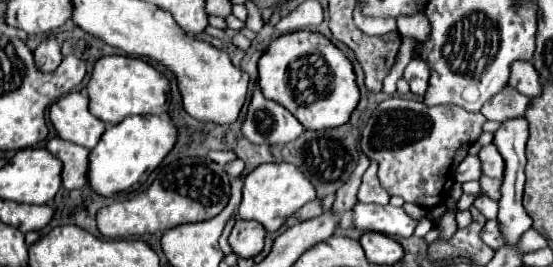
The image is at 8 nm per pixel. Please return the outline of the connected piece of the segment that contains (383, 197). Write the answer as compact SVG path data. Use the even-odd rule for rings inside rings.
M371 164L367 168L367 172L363 174L363 182L359 186L357 200L365 202L365 204L381 204L381 206L385 206L389 202L389 194L381 188L381 184L377 180L377 164Z

